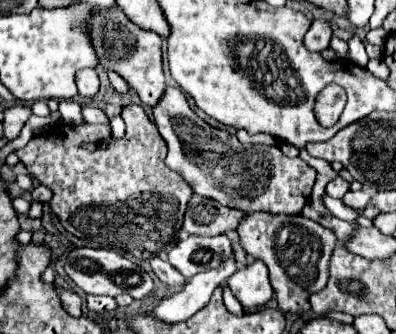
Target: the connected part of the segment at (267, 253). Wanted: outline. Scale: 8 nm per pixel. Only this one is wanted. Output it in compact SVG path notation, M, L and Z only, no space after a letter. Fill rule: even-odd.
M253 212L239 222L239 242L249 256L261 260L269 268L269 280L275 290L279 308L283 312L307 312L311 308L309 296L323 290L327 284L331 252L337 244L335 232L307 220L303 216L283 216Z

